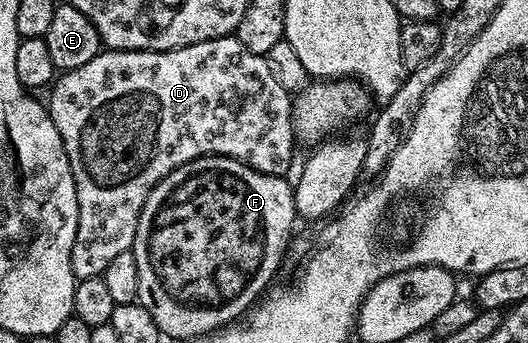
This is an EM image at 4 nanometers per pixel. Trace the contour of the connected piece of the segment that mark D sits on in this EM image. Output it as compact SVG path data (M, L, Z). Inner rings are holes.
M234 34L213 38L205 42L193 42L193 46L181 46L177 50L165 50L164 52L142 52L141 50L100 50L85 66L77 66L73 70L62 73L50 85L51 104L49 111L53 122L57 126L57 134L61 134L61 142L65 146L65 154L69 158L69 166L73 170L73 182L77 186L77 236L73 238L73 252L71 265L73 274L79 280L90 276L102 276L103 272L117 258L117 254L130 252L131 243L135 241L137 230L137 218L141 214L141 206L145 206L145 198L173 170L177 170L182 164L193 162L202 156L228 156L248 164L253 170L264 172L270 176L286 177L291 168L291 159L295 156L297 141L295 139L295 127L291 122L292 93L285 90L273 79L269 70L269 62L266 56L258 56L245 46Z

